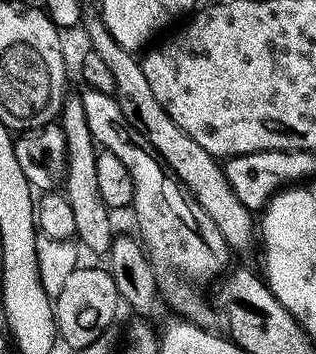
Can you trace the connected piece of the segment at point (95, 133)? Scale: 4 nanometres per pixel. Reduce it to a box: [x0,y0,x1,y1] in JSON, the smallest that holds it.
[81,87,230,323]

